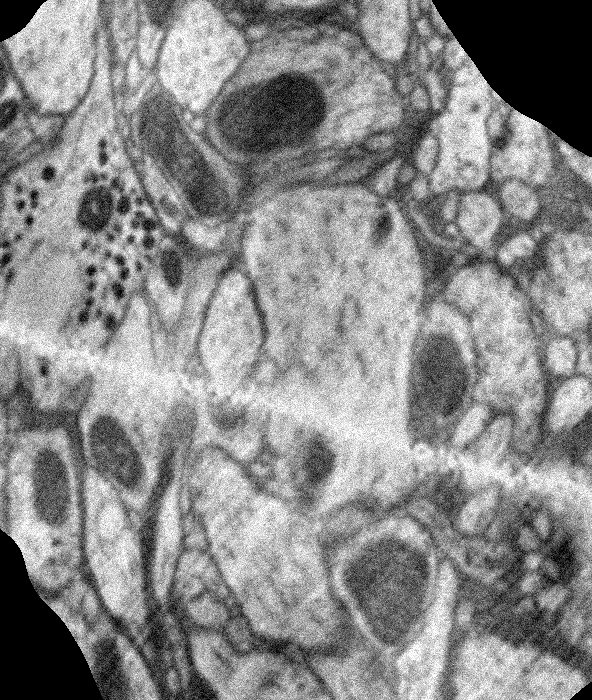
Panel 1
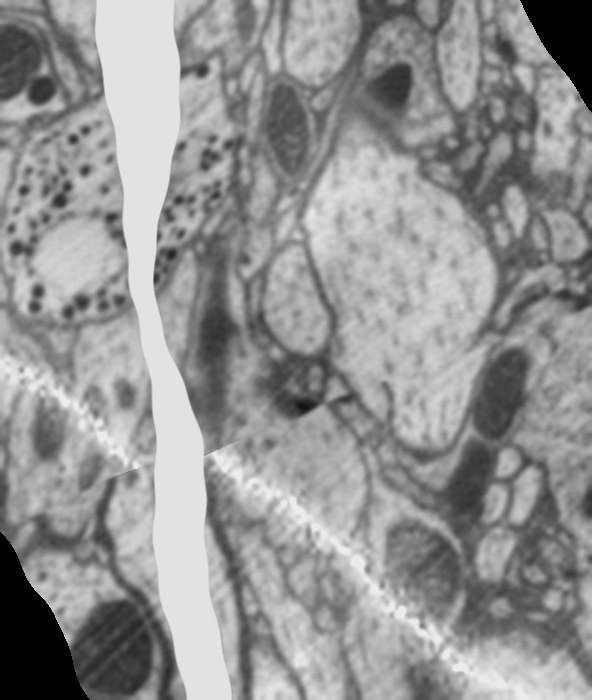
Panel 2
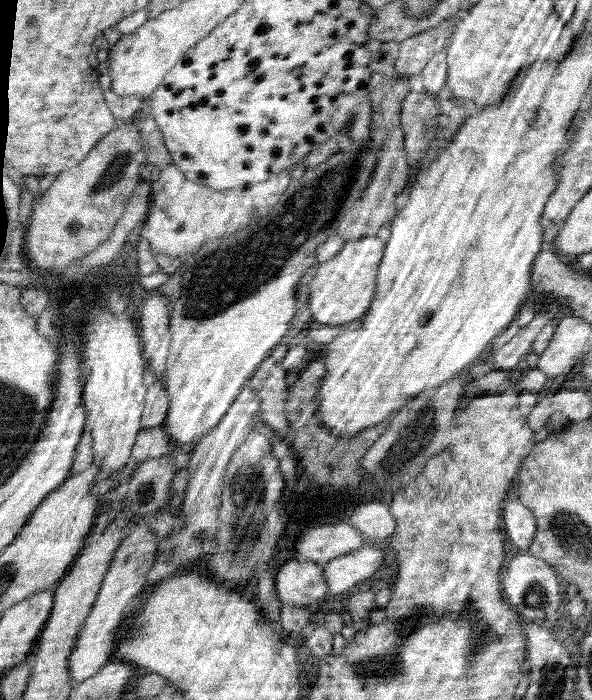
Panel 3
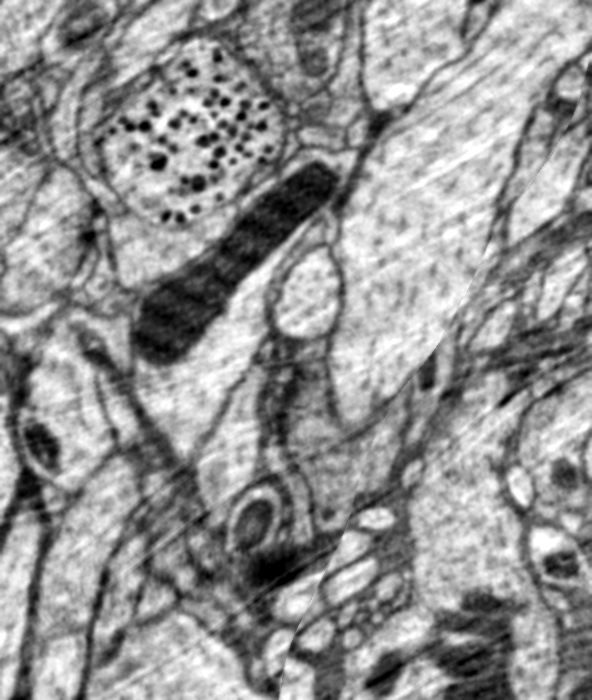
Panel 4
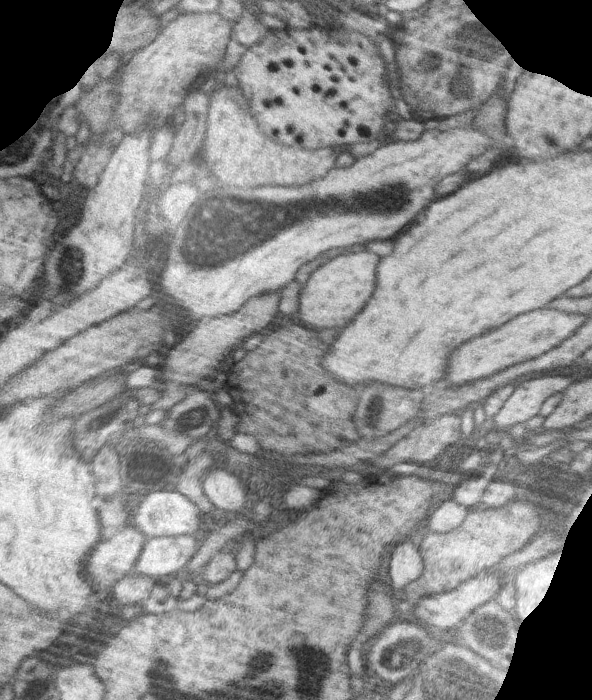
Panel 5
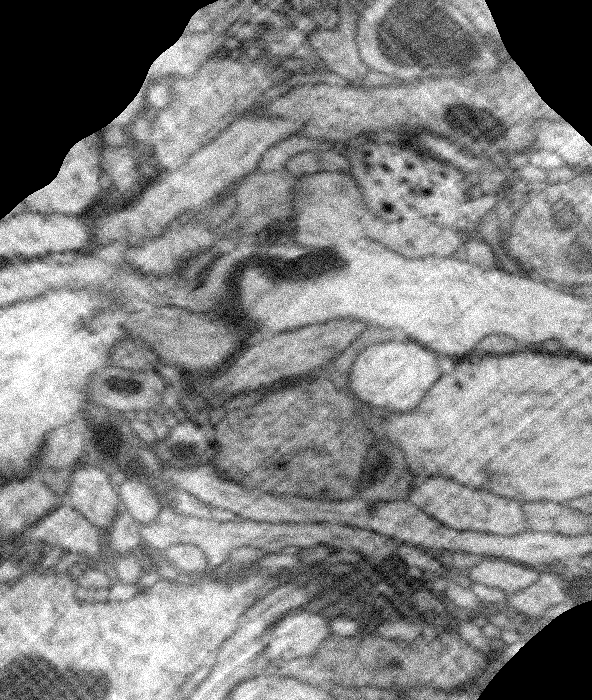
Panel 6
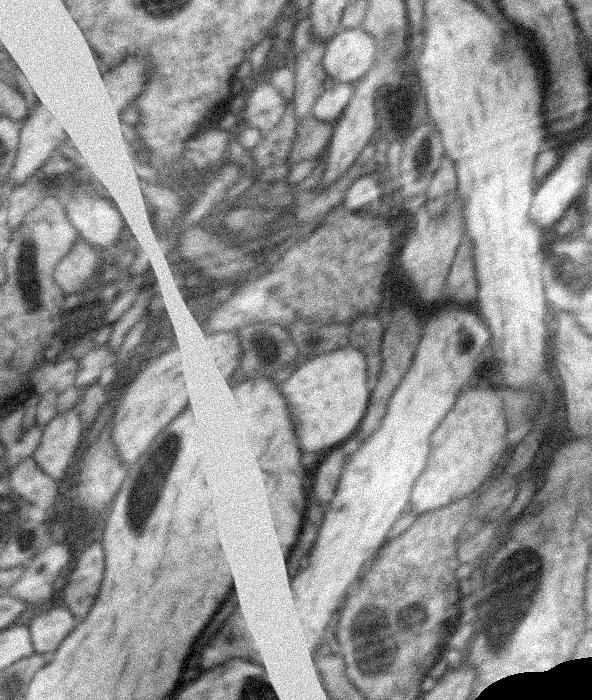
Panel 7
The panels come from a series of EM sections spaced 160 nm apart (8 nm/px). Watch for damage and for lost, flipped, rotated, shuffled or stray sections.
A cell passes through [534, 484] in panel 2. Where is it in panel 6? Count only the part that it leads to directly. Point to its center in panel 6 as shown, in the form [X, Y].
[67, 529]

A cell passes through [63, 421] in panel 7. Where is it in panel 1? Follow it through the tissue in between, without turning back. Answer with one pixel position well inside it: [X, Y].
[481, 210]

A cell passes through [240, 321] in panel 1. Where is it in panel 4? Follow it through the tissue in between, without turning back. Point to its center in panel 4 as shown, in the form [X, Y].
[311, 298]

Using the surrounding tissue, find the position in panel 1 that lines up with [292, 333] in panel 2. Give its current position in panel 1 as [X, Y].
[228, 351]

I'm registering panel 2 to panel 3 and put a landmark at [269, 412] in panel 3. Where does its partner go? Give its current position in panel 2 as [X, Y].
[389, 436]

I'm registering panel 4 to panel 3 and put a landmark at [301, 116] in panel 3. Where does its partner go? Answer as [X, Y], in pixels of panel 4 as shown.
[237, 167]

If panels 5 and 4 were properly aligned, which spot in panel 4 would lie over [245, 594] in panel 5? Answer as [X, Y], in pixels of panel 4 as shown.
[420, 581]

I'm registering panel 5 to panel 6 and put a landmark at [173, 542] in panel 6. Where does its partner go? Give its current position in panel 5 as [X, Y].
[254, 500]

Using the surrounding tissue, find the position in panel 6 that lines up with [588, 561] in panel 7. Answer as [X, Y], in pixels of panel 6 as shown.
[437, 69]

